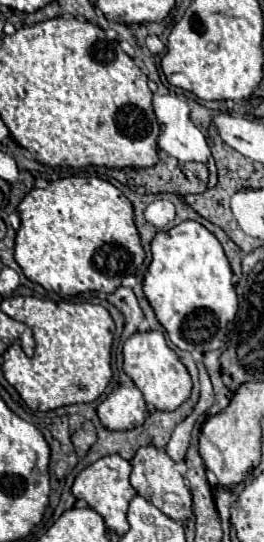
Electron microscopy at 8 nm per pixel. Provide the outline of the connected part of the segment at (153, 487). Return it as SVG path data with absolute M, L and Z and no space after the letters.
M143 446L137 450L135 458L131 460L133 472L131 472L131 486L137 490L137 494L145 500L149 500L153 506L157 506L165 516L173 518L175 522L185 522L193 518L193 500L191 492L185 484L185 478L177 470L175 462L155 446Z

